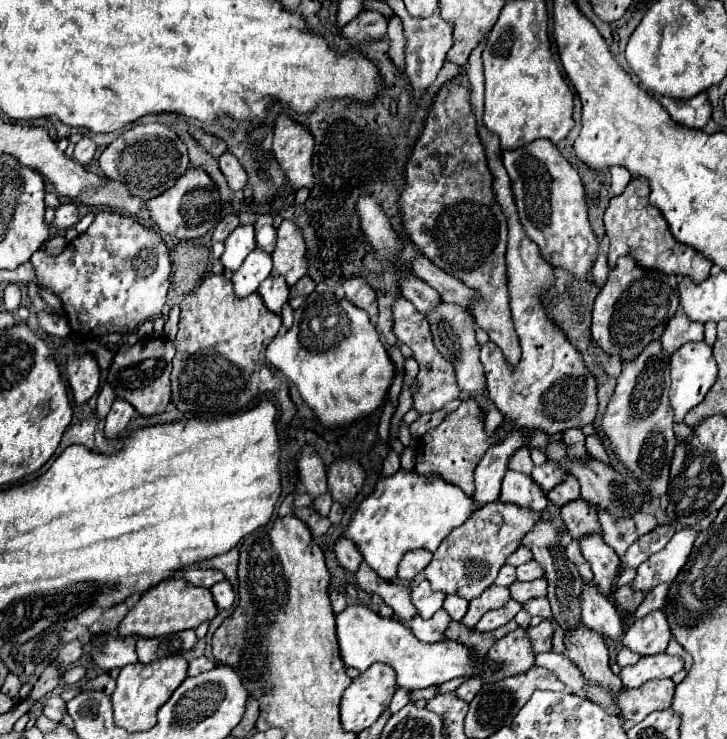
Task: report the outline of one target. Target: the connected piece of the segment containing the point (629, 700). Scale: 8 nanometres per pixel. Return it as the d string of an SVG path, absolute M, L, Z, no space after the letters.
M652 679L638 689L622 689L616 695L616 707L624 719L640 723L656 709L668 709L674 697L672 679Z

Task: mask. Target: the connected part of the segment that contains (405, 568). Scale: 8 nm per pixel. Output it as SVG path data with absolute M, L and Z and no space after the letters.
M424 549L408 551L398 565L398 577L400 579L414 579L430 563L430 559L432 559L430 551L424 551Z

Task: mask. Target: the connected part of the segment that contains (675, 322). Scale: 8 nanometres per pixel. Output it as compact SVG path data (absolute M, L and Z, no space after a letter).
M682 309L676 311L674 319L666 325L666 331L662 335L662 347L668 355L672 355L676 349L680 349L688 341L702 341L704 339L704 325L692 323Z

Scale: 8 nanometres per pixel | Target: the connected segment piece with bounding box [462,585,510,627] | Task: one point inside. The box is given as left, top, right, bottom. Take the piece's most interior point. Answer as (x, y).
(494, 597)

